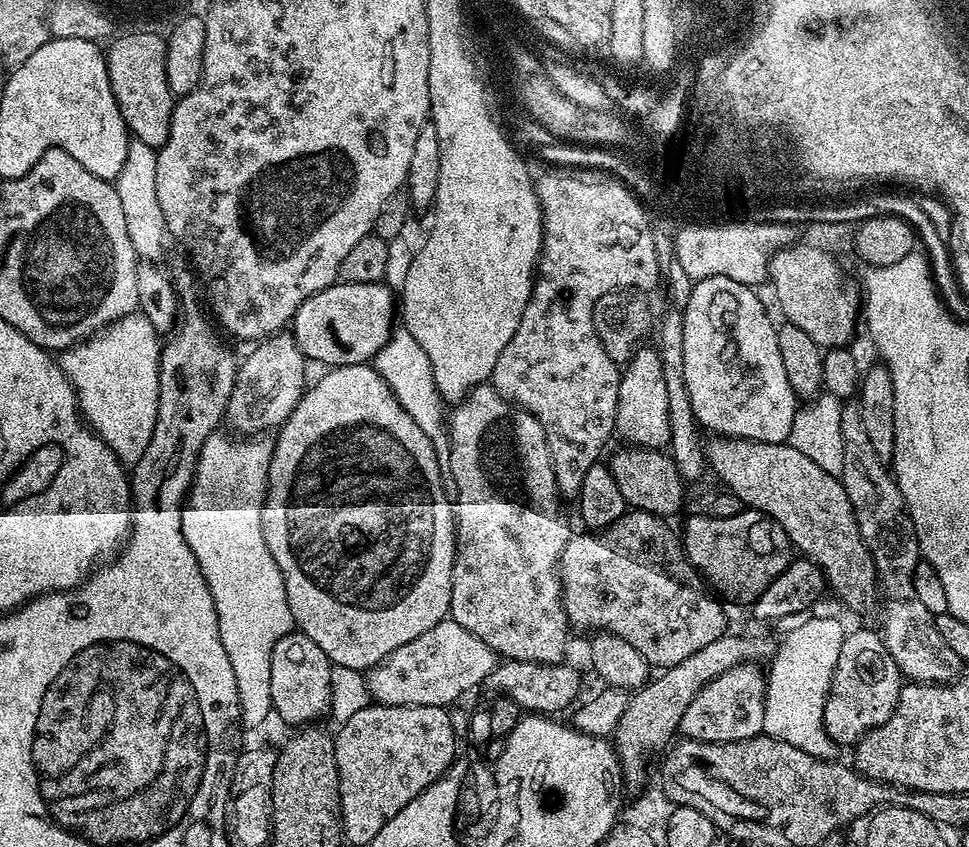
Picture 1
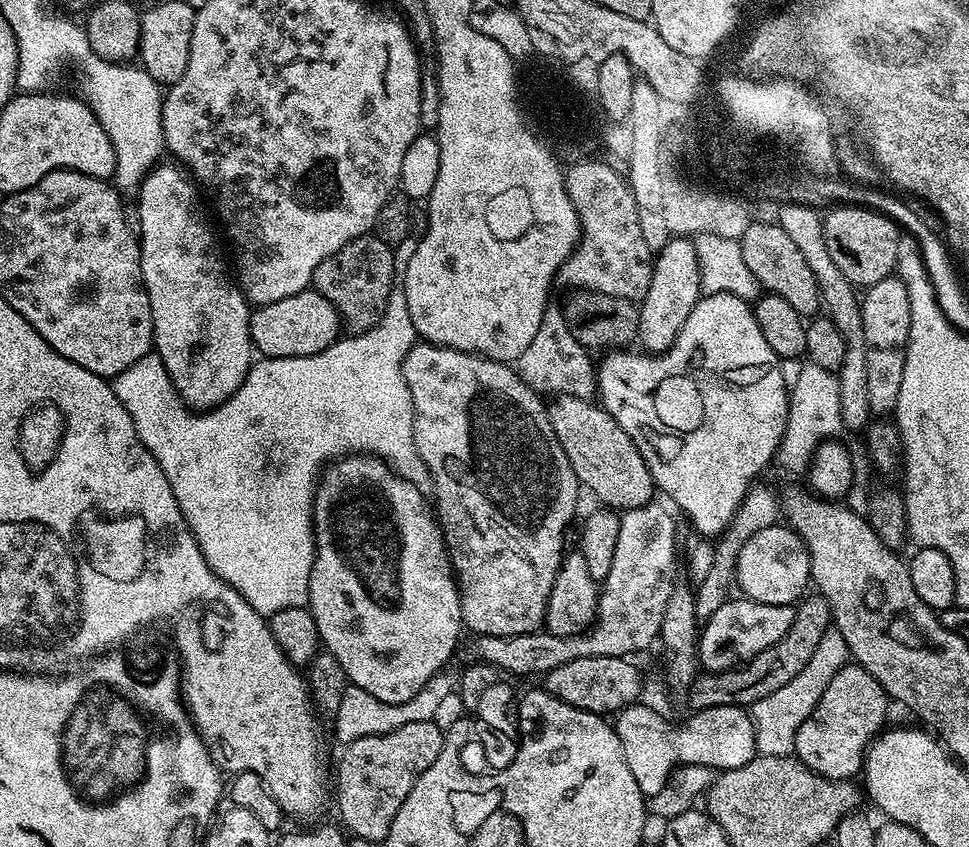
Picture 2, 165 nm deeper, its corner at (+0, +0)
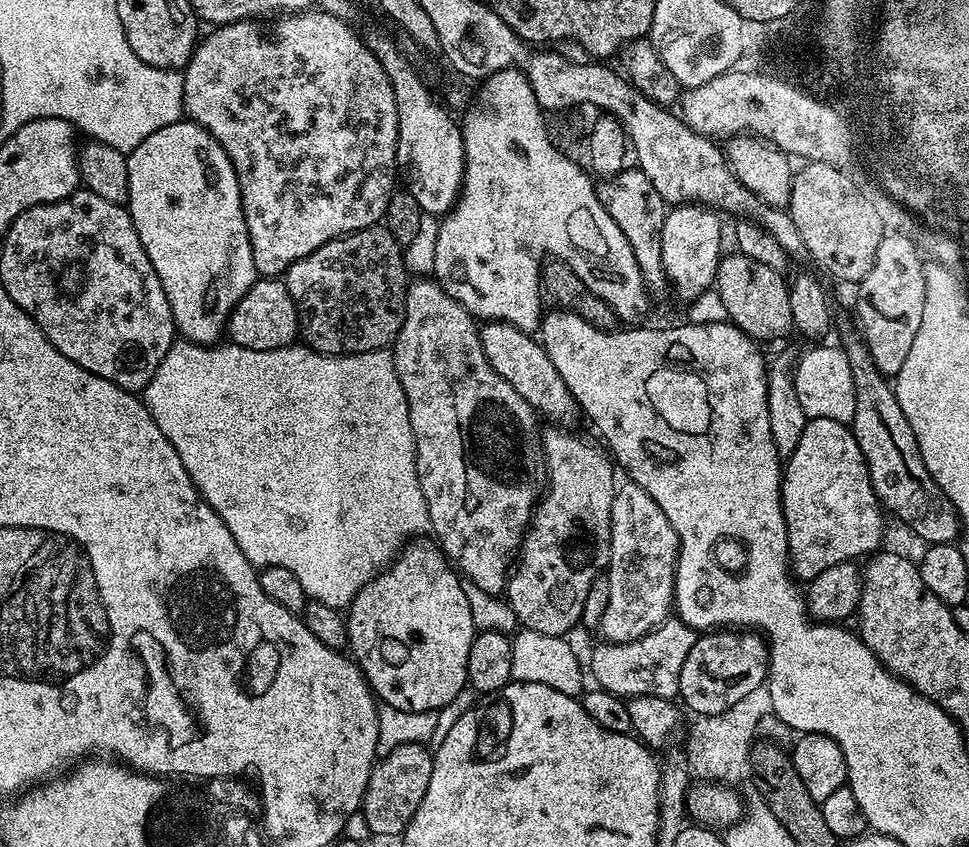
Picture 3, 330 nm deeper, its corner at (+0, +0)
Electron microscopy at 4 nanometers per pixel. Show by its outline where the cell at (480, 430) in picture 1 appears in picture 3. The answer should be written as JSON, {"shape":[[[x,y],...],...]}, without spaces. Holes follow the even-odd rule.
{"shape":[[[413,279],[408,286],[406,302],[404,303],[404,321],[402,330],[396,335],[394,345],[394,359],[396,361],[396,373],[398,382],[402,382],[402,390],[406,394],[406,402],[410,410],[410,426],[414,434],[414,446],[416,447],[416,469],[418,470],[418,482],[422,486],[422,494],[426,498],[428,507],[428,523],[431,535],[441,552],[448,557],[449,561],[458,569],[459,575],[465,581],[474,583],[486,594],[499,597],[505,591],[508,577],[510,575],[510,565],[514,557],[519,553],[520,544],[524,540],[524,534],[528,531],[528,523],[532,521],[532,513],[536,510],[536,505],[540,503],[540,498],[544,494],[546,487],[546,469],[544,466],[544,446],[541,433],[536,432],[537,413],[532,407],[486,362],[486,354],[482,350],[480,341],[480,329],[477,321],[457,302],[446,294],[442,285],[437,284],[435,279],[428,280]]]}

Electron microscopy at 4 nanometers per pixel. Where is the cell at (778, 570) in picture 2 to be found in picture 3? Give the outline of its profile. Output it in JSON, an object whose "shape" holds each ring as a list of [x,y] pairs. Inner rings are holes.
{"shape":[[[830,418],[809,420],[806,430],[802,430],[802,438],[798,441],[798,450],[794,450],[794,454],[787,457],[786,463],[783,465],[782,484],[782,496],[786,501],[786,519],[788,522],[788,563],[791,567],[793,577],[797,581],[807,582],[813,580],[818,574],[822,574],[822,570],[827,570],[830,566],[856,562],[859,561],[859,556],[868,558],[881,551],[883,544],[880,543],[884,540],[884,519],[886,519],[886,516],[880,507],[880,499],[874,494],[874,486],[870,482],[868,467],[862,458],[862,450],[858,450],[858,442],[854,438],[849,425],[839,424]]]}

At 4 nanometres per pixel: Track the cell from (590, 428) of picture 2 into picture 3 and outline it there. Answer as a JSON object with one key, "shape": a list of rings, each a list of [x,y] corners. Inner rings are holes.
{"shape":[[[490,320],[479,325],[482,350],[486,354],[486,362],[494,366],[494,370],[526,402],[532,407],[533,412],[541,417],[549,416],[549,421],[559,422],[564,426],[572,426],[576,419],[581,419],[582,413],[576,404],[574,394],[566,390],[566,382],[558,374],[554,362],[550,362],[550,354],[546,354],[543,344],[531,332],[524,332],[518,326],[510,326],[501,320]]]}

